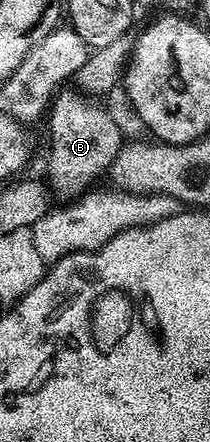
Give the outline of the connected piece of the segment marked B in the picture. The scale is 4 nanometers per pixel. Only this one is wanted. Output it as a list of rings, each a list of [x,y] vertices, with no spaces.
[[[62,88],[53,97],[47,110],[49,119],[49,177],[54,190],[62,189],[69,195],[81,195],[93,179],[108,170],[125,143],[124,134],[109,115],[104,102],[94,94],[85,94],[80,88]]]

